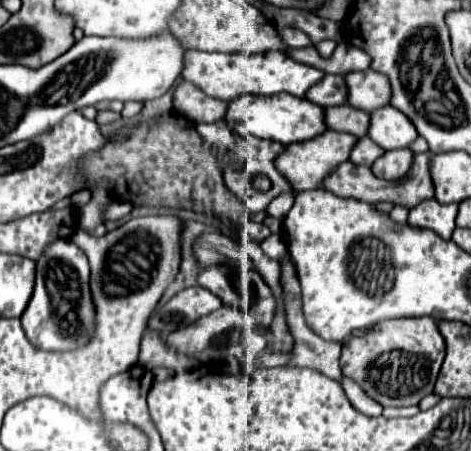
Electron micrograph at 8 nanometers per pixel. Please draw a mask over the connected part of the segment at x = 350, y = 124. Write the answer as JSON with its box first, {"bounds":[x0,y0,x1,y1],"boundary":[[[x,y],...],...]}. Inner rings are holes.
{"bounds":[325,105,369,137],"boundary":[[[349,105],[329,107],[329,109],[325,109],[325,125],[331,131],[365,137],[365,129],[369,127],[369,115],[365,111],[349,107]]]}

